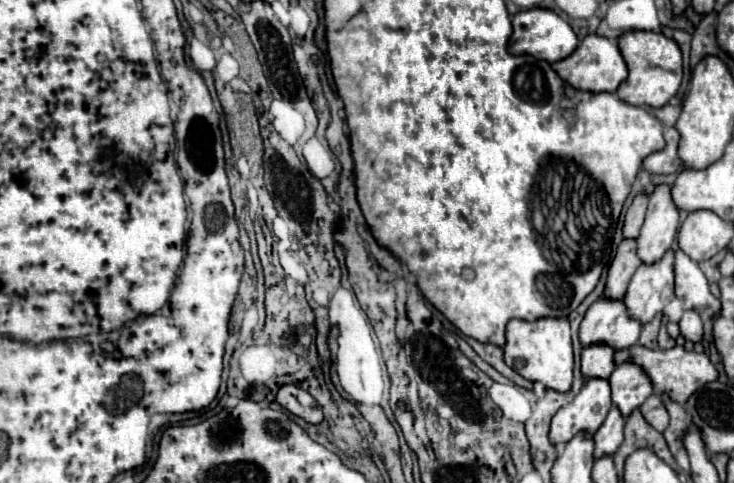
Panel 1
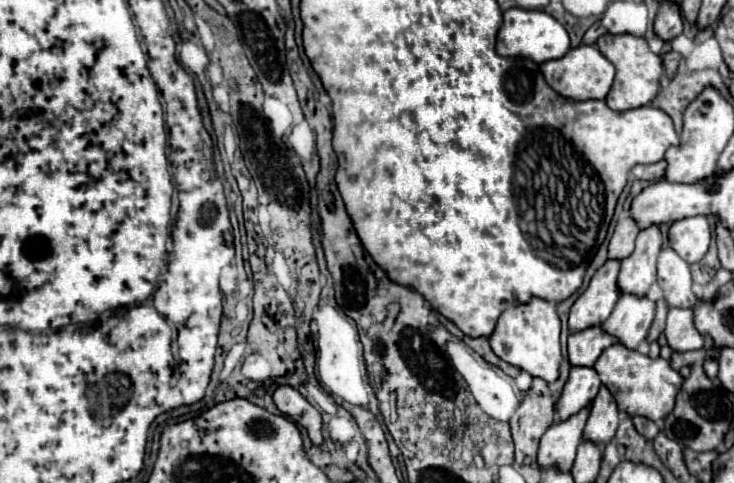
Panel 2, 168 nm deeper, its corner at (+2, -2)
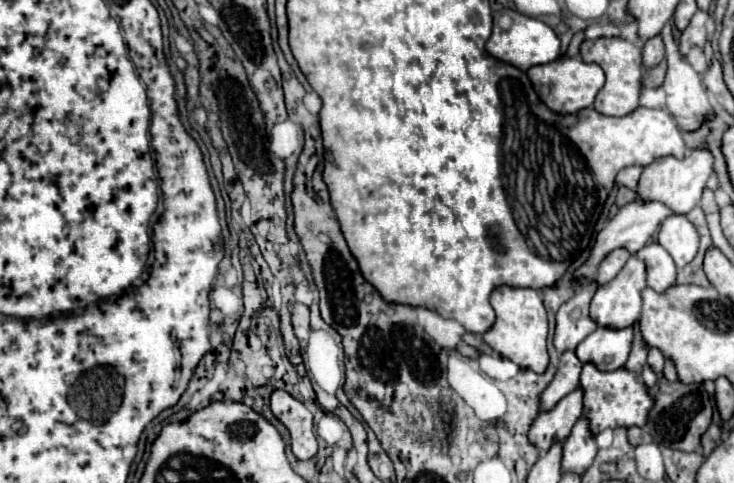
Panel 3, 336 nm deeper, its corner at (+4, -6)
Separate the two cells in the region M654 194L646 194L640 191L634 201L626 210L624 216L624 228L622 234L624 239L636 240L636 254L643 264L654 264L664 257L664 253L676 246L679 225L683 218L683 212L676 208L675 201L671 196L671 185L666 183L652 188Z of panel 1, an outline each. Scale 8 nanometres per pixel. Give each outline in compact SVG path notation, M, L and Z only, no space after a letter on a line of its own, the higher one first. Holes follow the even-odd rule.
M664 183L652 190L654 190L654 194L648 194L649 202L644 224L642 224L638 238L635 238L636 254L640 261L647 265L660 261L661 257L664 257L664 253L676 246L677 233L683 218L683 212L676 208L675 201L672 200L671 185Z
M640 191L635 196L634 201L630 204L624 216L624 228L622 228L624 239L638 238L646 217L648 202L648 194L645 193L644 196L643 191Z

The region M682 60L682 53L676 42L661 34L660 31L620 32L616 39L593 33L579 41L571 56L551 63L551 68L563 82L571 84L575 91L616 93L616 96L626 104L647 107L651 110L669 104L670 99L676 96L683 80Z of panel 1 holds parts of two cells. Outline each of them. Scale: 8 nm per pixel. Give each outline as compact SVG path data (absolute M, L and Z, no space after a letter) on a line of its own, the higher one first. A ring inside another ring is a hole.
M660 31L620 32L617 45L628 67L628 77L616 90L616 96L632 106L647 107L650 110L669 104L676 96L683 80L683 62L680 48L674 40Z
M597 33L585 36L579 41L571 56L558 62L551 63L551 68L560 76L563 82L571 84L575 91L590 93L616 93L620 84L628 77L628 67L619 50L616 39L605 38Z

